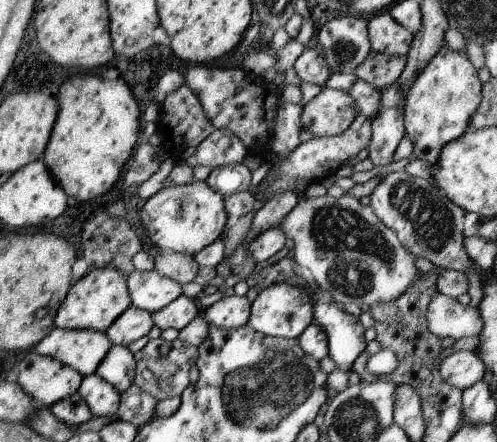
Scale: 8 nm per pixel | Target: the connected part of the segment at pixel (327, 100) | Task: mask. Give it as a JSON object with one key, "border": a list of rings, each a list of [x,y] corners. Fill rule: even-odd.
{"border":[[[324,87],[301,112],[303,128],[315,137],[342,134],[358,118],[359,108],[348,92]]]}

